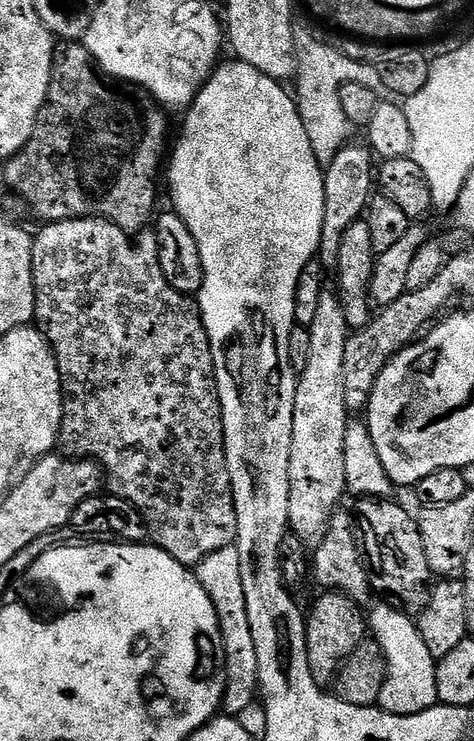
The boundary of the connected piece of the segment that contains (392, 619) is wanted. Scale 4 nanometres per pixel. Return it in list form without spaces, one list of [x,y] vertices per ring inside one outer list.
[[[388,604],[378,605],[376,617],[370,620],[371,635],[379,642],[388,662],[388,677],[382,686],[379,707],[395,716],[425,712],[437,707],[440,698],[436,677],[437,657],[432,656],[426,642],[422,642],[417,621],[399,607]]]

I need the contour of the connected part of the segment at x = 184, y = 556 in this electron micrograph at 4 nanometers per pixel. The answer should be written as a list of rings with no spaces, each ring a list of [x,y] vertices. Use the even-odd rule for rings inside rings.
[[[32,264],[36,287],[36,318],[56,355],[60,381],[64,387],[64,420],[60,424],[58,448],[65,457],[95,462],[112,479],[115,495],[130,501],[142,514],[151,543],[174,557],[179,564],[195,566],[207,556],[236,543],[238,514],[224,449],[224,419],[216,389],[216,371],[204,319],[195,299],[174,290],[162,274],[160,264]]]

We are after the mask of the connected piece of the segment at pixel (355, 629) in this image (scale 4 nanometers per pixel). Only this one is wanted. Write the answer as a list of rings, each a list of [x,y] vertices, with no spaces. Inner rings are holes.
[[[325,591],[312,604],[311,612],[306,618],[306,650],[310,662],[310,674],[314,682],[328,686],[335,681],[341,666],[354,654],[354,650],[366,638],[365,609],[339,592]]]

